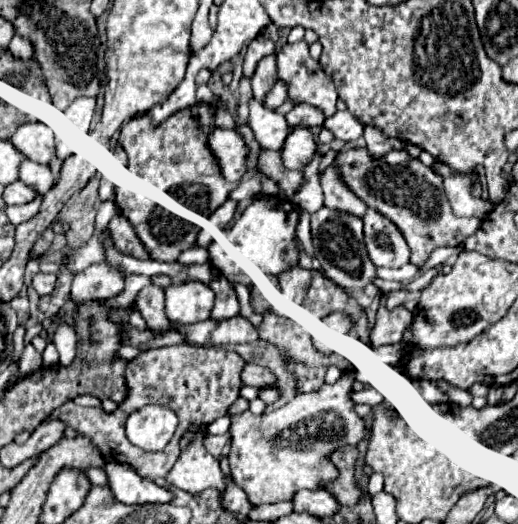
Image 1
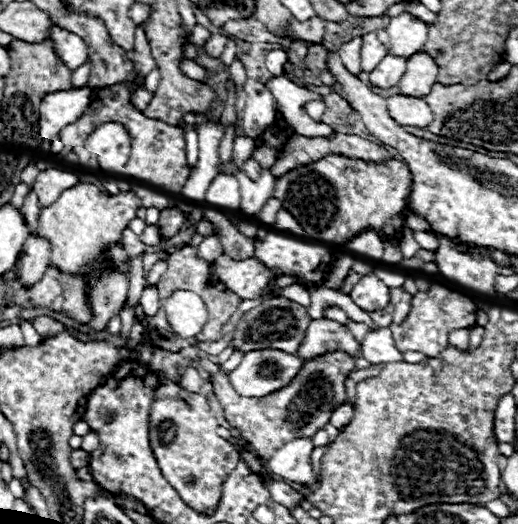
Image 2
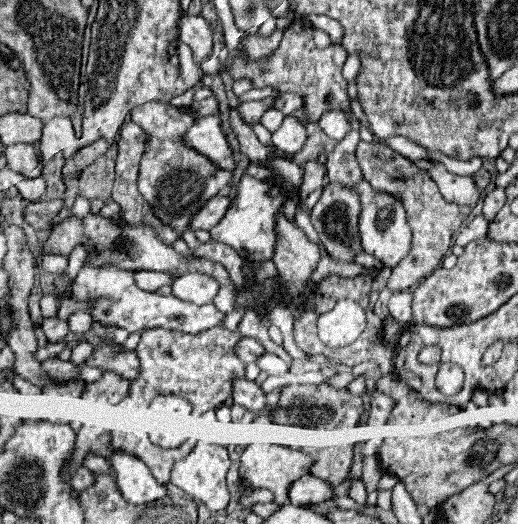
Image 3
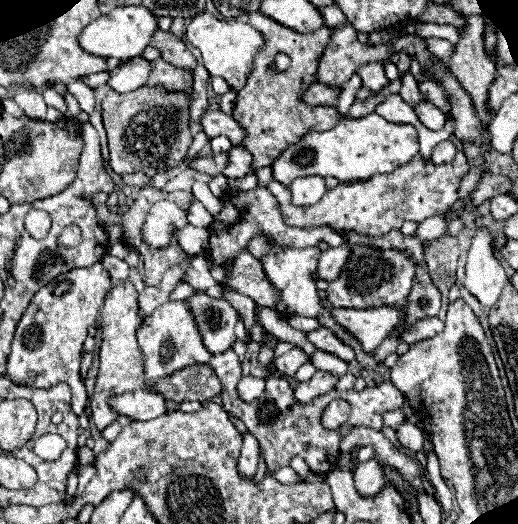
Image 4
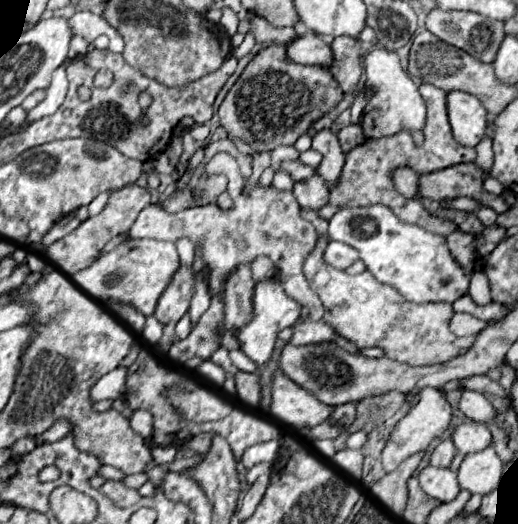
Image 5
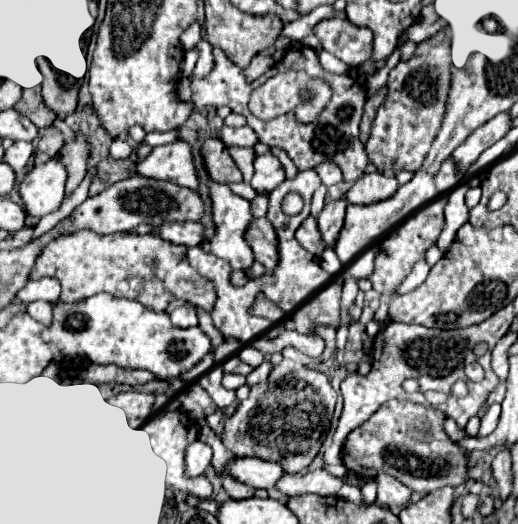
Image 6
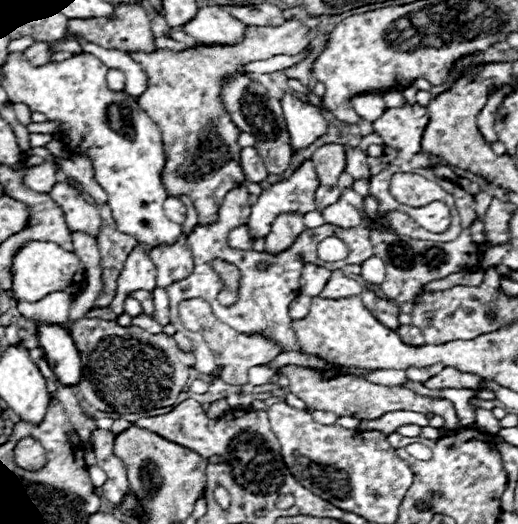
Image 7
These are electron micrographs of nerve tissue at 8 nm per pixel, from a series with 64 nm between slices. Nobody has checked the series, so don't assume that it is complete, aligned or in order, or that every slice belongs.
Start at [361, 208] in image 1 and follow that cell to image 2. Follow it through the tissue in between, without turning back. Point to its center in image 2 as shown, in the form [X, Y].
[321, 337]

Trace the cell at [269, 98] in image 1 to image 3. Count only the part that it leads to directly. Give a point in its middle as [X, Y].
[255, 94]

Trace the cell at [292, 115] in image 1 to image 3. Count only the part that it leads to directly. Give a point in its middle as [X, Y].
[287, 102]

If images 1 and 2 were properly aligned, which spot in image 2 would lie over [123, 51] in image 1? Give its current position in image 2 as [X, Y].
[474, 172]

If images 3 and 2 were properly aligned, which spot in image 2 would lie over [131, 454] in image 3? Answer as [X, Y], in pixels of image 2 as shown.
[89, 104]

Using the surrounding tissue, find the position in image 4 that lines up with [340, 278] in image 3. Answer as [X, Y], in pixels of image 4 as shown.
[181, 269]

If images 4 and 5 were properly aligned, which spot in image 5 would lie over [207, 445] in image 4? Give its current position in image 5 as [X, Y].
[99, 342]

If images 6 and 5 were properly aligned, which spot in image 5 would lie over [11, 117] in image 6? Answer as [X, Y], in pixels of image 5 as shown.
[441, 496]

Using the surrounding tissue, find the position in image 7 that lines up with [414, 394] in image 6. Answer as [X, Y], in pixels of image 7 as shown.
[213, 469]

